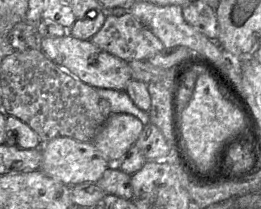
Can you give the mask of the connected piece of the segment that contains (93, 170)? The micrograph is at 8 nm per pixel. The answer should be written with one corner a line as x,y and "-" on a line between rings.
61,136
43,144
40,149
42,162
38,170
67,186
96,183
110,166
92,142

